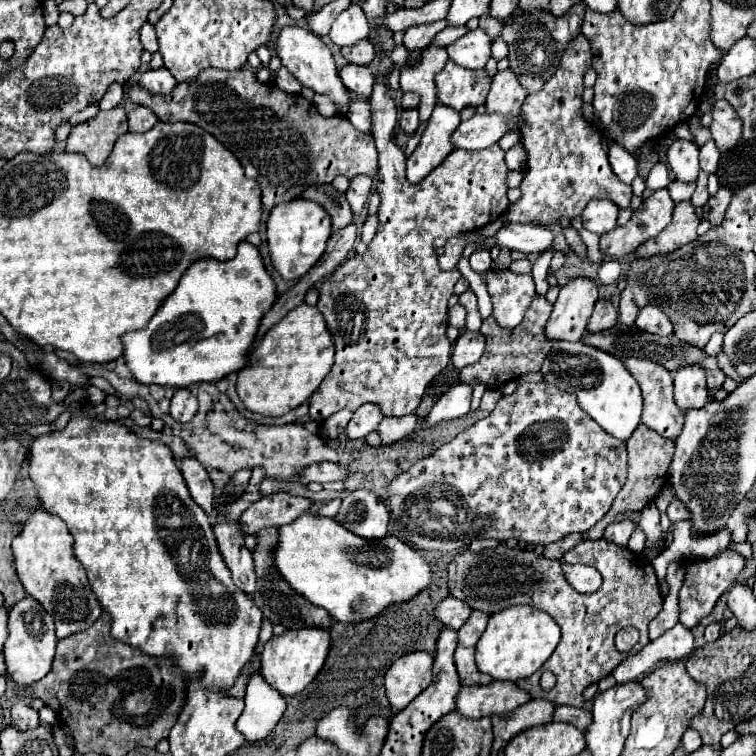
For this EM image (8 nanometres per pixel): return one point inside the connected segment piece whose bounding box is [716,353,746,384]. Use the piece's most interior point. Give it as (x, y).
(727, 367)

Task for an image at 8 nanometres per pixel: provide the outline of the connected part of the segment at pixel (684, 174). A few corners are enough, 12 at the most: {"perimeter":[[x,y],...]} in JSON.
{"perimeter":[[677,138],[667,164],[679,182],[695,182],[699,148]]}

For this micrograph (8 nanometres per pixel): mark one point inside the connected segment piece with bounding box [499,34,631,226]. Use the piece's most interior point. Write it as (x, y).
(567, 165)

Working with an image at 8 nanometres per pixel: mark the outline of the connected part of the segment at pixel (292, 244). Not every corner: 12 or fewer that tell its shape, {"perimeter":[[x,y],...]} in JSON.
{"perimeter":[[277,204],[267,220],[273,268],[299,280],[325,252],[327,212]]}

